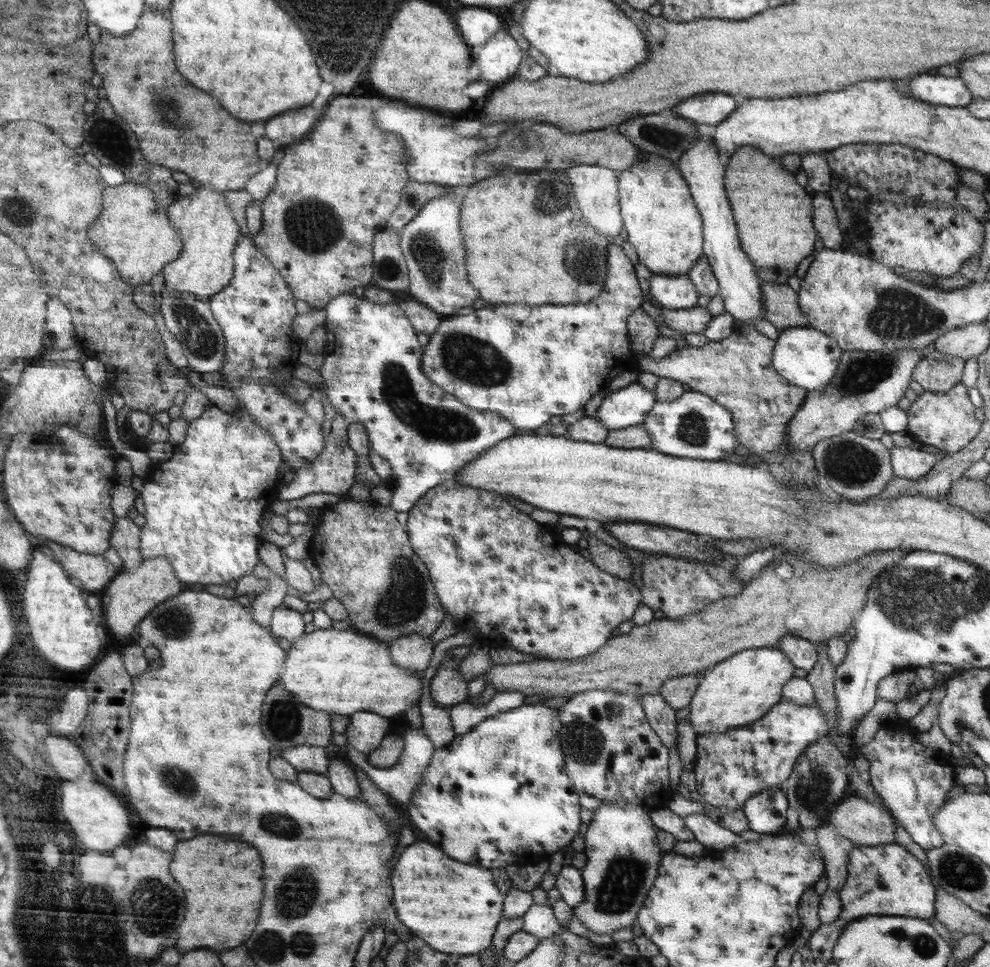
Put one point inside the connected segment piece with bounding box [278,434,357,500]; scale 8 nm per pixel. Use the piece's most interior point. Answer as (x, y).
(332, 472)

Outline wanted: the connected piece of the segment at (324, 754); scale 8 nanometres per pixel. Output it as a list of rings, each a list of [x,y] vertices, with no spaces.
[[[290,745],[288,749],[278,750],[282,757],[292,763],[299,771],[327,773],[328,752],[325,747],[316,745]]]

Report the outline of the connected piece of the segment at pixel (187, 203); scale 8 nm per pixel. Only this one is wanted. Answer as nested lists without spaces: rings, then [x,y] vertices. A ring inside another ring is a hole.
[[[200,185],[195,188],[191,194],[180,195],[177,201],[174,201],[167,209],[169,217],[172,219],[174,226],[177,227],[184,243],[184,251],[176,261],[171,262],[162,269],[165,284],[170,288],[186,291],[195,294],[200,300],[209,302],[209,298],[224,290],[233,278],[236,272],[236,264],[233,262],[233,255],[236,253],[238,236],[240,236],[240,228],[234,220],[234,214],[230,212],[222,191]]]

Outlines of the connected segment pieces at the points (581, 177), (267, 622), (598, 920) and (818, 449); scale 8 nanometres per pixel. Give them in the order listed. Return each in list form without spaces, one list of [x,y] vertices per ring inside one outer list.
[[[579,164],[566,171],[573,183],[574,196],[578,199],[578,208],[587,223],[590,223],[610,240],[620,234],[623,216],[619,205],[618,171],[598,165]]]
[[[272,573],[267,590],[258,594],[250,607],[253,612],[253,619],[260,626],[268,628],[271,625],[273,612],[276,607],[283,604],[288,586],[286,580],[282,580],[277,574]]]
[[[618,803],[598,807],[593,812],[592,822],[588,824],[588,832],[584,836],[586,841],[586,866],[581,874],[585,881],[587,892],[586,902],[573,908],[574,914],[590,932],[609,934],[612,936],[617,930],[629,928],[636,923],[637,914],[645,905],[654,881],[660,873],[661,859],[664,852],[657,842],[657,827],[654,826],[649,813],[650,808],[630,803]]]
[[[853,430],[821,440],[813,448],[813,459],[818,471],[818,488],[851,500],[868,499],[882,494],[894,478],[890,451],[880,440],[860,436]]]

